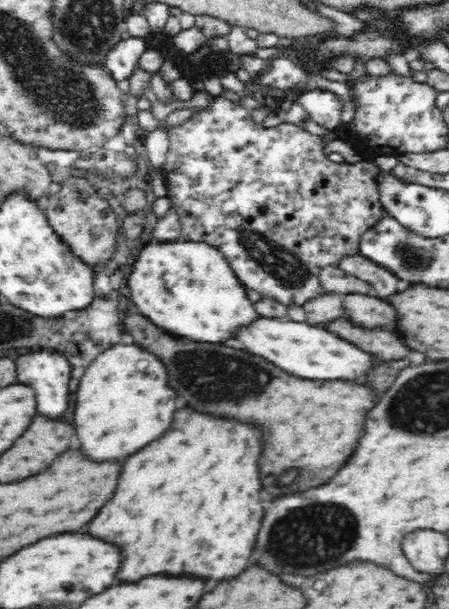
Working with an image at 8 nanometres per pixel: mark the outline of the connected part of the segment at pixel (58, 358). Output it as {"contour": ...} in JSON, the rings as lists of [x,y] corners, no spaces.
{"contour":[[[42,350],[16,358],[16,374],[20,384],[28,384],[36,392],[36,410],[58,416],[68,408],[70,364],[62,354]]]}

